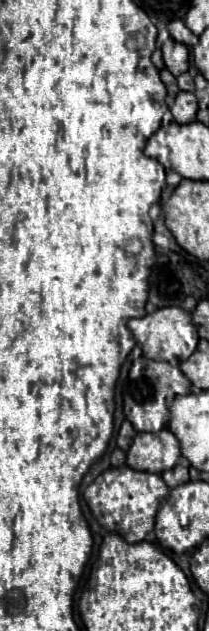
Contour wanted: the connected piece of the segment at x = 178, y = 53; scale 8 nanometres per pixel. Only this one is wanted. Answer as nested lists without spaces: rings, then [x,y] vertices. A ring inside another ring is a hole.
[[[167,39],[161,49],[163,49],[165,67],[167,67],[175,77],[187,71],[187,67],[189,67],[189,49],[187,49],[183,43],[177,43],[177,41],[173,41],[173,39]]]

